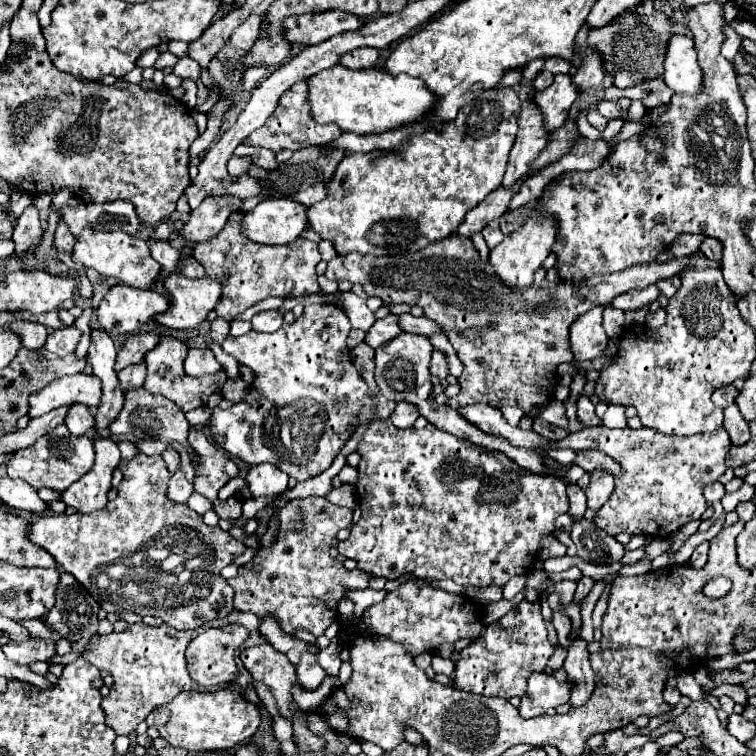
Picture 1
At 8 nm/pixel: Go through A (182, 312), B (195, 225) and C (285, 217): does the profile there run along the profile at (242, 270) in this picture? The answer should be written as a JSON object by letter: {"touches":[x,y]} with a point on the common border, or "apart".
{"A":{"touches":[221,289]},"B":{"touches":[219,230]},"C":{"touches":[258,241]}}

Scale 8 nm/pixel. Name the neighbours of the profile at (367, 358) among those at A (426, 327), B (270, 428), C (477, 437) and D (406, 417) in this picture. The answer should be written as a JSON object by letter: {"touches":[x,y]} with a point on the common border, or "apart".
{"A":"apart","B":{"touches":[361,375]},"C":{"touches":[374,372]},"D":"apart"}

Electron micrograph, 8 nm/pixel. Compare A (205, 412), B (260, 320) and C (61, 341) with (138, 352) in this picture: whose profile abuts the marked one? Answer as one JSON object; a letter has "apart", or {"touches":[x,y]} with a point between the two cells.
{"A":"apart","B":"apart","C":"apart"}

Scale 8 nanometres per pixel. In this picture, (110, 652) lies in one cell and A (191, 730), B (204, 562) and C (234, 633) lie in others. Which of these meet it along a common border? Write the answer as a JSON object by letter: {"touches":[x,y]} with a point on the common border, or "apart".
{"A":{"touches":[169,702]},"B":{"touches":[170,626]},"C":{"touches":[186,668]}}

